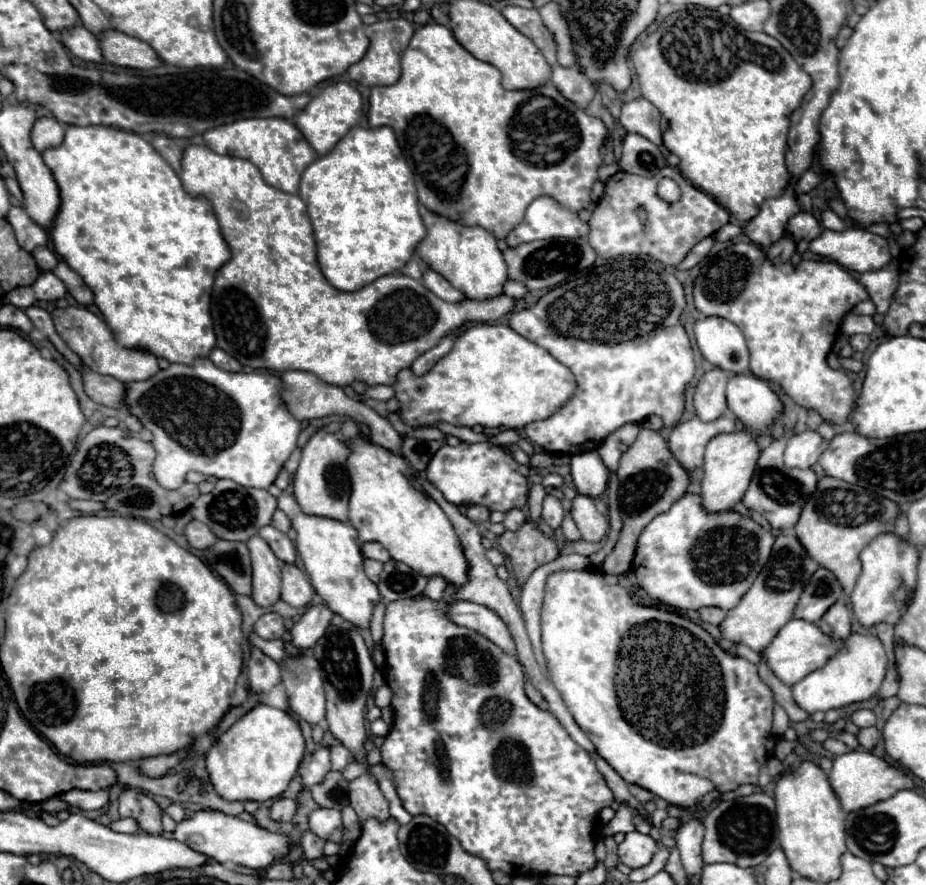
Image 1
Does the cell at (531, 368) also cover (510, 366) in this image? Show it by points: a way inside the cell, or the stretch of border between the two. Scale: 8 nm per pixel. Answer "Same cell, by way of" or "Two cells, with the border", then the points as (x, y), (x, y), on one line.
Same cell, by way of (529, 361)

